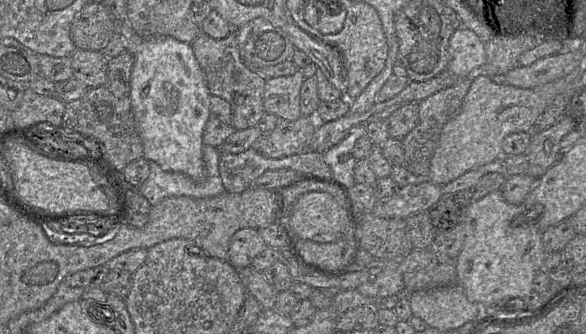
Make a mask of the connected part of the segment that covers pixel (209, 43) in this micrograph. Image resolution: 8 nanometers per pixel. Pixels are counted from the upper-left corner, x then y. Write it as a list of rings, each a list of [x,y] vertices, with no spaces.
[[[202,31],[192,42],[194,55],[204,73],[209,92],[227,101],[232,109],[232,126],[236,130],[254,127],[266,113],[263,106],[266,80],[252,72],[240,56],[235,33],[215,39]]]

